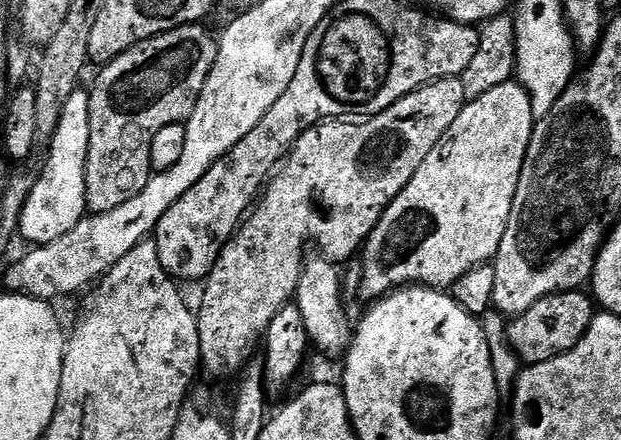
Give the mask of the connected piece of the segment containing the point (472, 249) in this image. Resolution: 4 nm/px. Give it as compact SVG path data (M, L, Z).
M515 80L495 86L495 90L487 90L487 94L466 103L451 126L448 138L427 156L419 170L415 170L415 178L411 178L405 189L389 203L376 230L365 241L365 265L361 268L363 295L376 302L406 286L444 289L454 285L473 268L480 268L494 259L505 232L510 231L509 219L513 220L515 216L517 191L530 159L529 148L535 144L535 119L537 113L533 101Z

